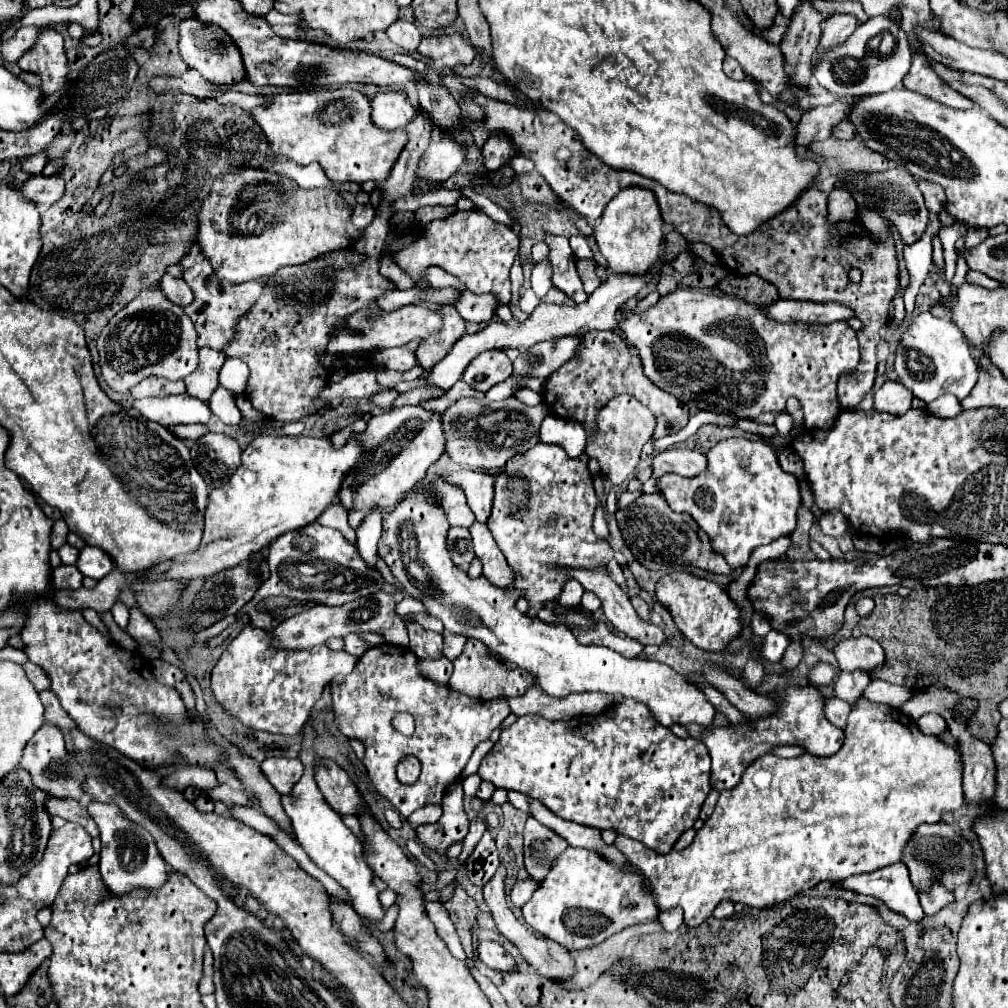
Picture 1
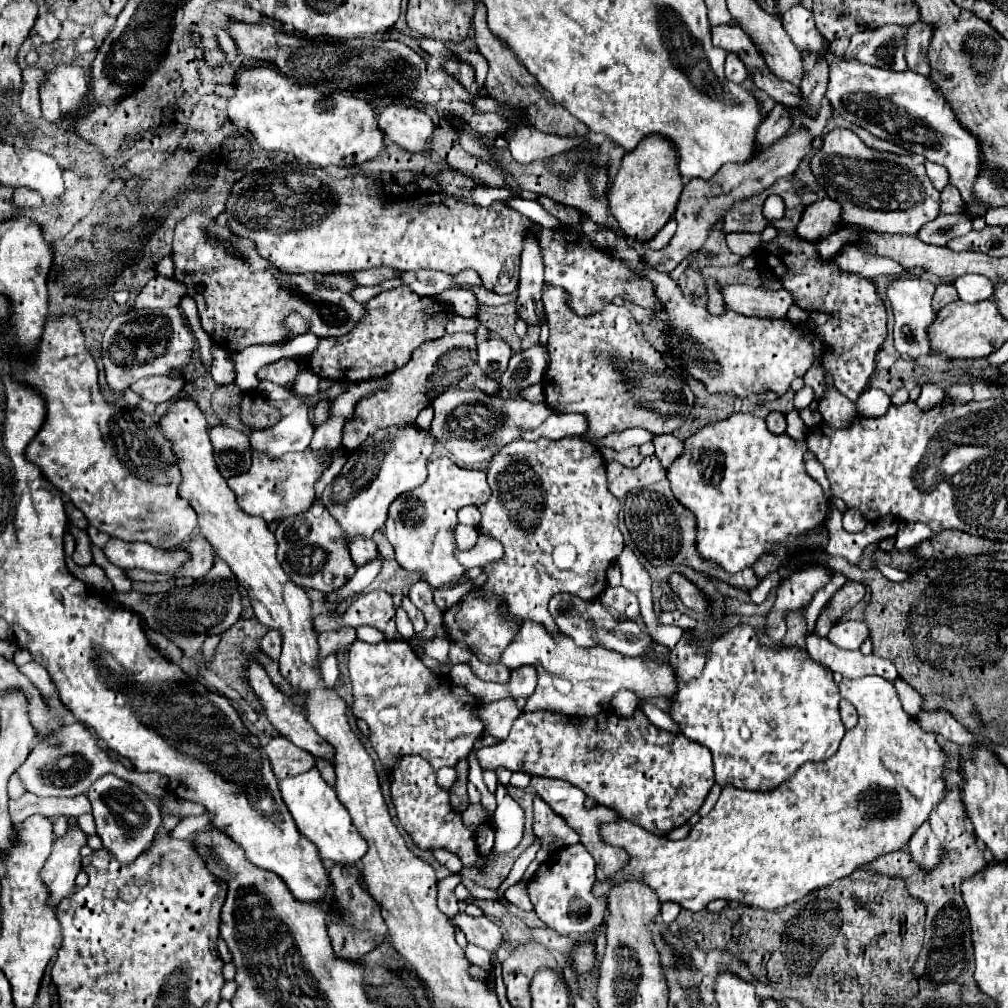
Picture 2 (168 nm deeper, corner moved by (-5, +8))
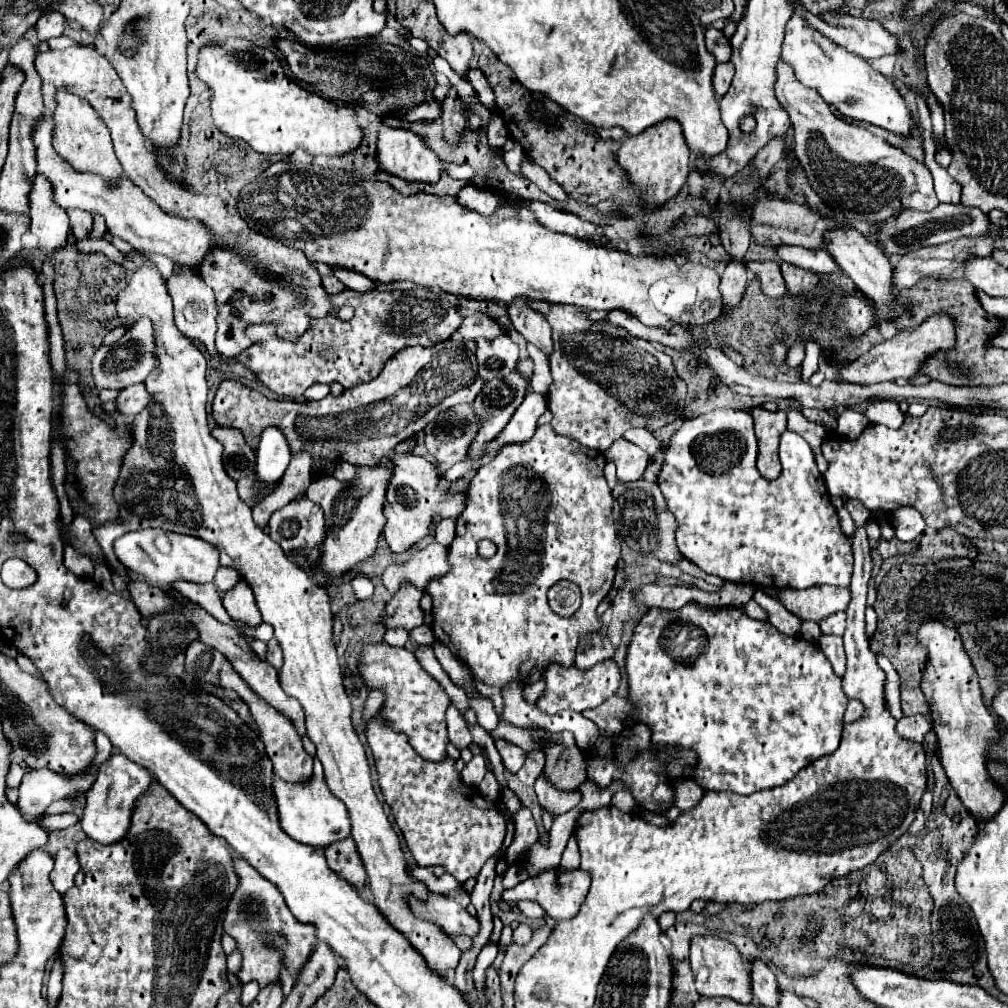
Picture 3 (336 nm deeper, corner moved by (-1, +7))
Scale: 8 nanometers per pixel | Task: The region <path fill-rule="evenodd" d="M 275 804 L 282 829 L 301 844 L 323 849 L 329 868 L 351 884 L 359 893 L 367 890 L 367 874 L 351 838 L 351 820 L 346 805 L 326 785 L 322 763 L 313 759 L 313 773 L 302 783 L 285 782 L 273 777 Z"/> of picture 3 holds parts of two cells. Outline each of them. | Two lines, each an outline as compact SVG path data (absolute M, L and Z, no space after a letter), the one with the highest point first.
M313 759L313 773L302 783L285 782L273 777L275 804L282 829L301 844L325 849L329 844L351 837L351 820L346 805L326 785L322 763Z
M353 838L329 844L323 851L329 868L364 894L367 890L367 874Z

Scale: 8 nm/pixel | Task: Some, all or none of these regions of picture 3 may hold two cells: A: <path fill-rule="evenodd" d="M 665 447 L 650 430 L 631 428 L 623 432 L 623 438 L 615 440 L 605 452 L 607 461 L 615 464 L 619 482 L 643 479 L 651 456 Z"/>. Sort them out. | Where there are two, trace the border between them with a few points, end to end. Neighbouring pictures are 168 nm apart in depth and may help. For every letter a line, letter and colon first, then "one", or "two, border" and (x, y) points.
A: two, border (623, 437), (641, 447), (650, 456)

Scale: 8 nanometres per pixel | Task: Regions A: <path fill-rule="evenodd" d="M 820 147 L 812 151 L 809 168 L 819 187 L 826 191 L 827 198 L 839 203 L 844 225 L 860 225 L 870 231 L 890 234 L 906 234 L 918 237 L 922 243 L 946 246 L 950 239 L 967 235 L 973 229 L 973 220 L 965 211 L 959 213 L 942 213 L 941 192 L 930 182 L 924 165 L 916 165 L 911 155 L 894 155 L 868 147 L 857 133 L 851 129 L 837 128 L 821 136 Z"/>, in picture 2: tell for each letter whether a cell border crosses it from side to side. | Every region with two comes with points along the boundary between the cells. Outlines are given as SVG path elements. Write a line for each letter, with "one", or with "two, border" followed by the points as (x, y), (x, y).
A: two, border (941, 212), (926, 222), (915, 233), (915, 236)

